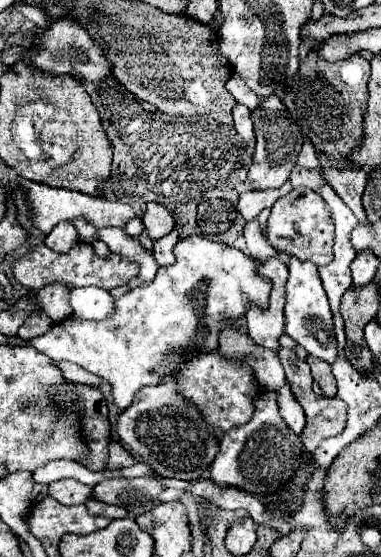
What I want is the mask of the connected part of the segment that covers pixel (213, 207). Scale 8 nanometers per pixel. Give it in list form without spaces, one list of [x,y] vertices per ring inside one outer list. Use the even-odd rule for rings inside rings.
[[[214,198],[206,206],[198,206],[198,226],[206,236],[218,236],[226,232],[236,218],[236,204],[224,198]]]

